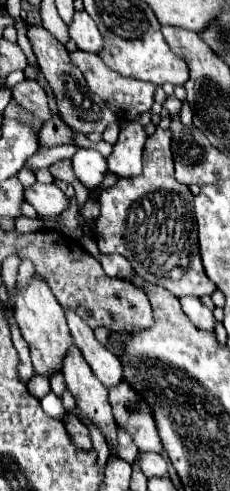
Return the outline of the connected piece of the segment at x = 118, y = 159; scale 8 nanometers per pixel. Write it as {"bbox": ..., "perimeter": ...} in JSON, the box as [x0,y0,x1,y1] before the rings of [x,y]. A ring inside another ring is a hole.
{"bbox":[107,120,147,178],"perimeter":[[[137,120],[125,122],[121,126],[113,154],[107,158],[109,170],[121,178],[137,176],[141,172],[141,156],[143,156],[145,140],[147,140],[147,132]]]}

